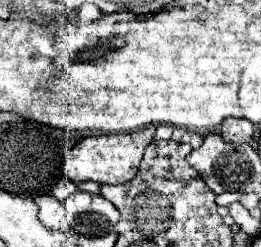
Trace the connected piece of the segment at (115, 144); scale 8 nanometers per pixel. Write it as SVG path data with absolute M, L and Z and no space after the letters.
M144 128L132 134L84 138L68 152L64 160L64 168L62 168L63 175L72 180L74 184L80 184L86 180L92 180L98 184L124 184L136 176L142 154L146 146L154 140L154 132L156 128Z

